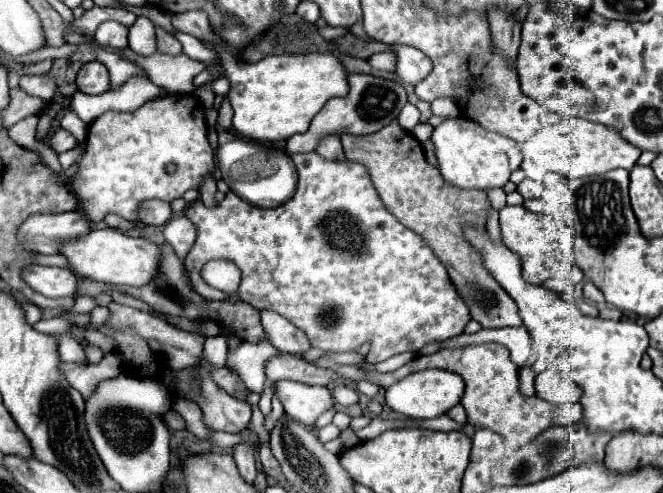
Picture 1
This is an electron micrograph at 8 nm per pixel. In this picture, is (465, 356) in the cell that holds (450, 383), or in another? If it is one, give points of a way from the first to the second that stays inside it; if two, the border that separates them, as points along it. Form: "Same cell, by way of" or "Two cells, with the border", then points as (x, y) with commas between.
Two cells, with the border (386, 388), (418, 371), (435, 368), (445, 369), (457, 373), (464, 380), (465, 393), (462, 403)

